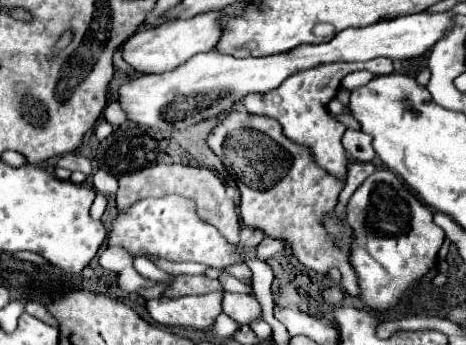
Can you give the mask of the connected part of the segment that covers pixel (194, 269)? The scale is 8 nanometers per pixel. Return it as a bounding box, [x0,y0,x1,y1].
[159,261,207,275]

